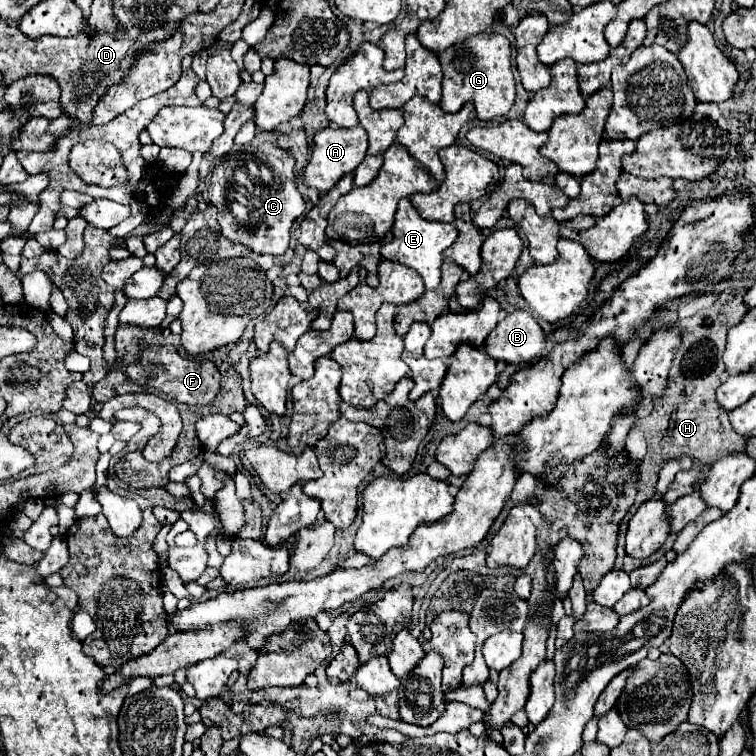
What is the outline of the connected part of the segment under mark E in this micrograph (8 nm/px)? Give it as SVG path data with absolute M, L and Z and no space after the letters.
M401 199L397 205L395 213L395 223L393 223L393 241L381 245L381 257L389 261L403 263L411 269L415 269L427 289L435 289L441 279L441 259L443 251L455 241L457 229L453 223L435 223L435 221L425 221L417 209L411 205L409 199Z

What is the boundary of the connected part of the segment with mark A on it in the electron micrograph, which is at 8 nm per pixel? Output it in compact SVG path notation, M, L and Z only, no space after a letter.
M361 125L353 127L353 129L341 129L341 127L327 127L315 133L313 137L313 153L311 153L311 161L305 167L303 175L305 175L305 183L309 187L315 187L317 191L325 193L329 191L343 175L353 173L359 163L363 161L367 151L367 135L365 129Z

